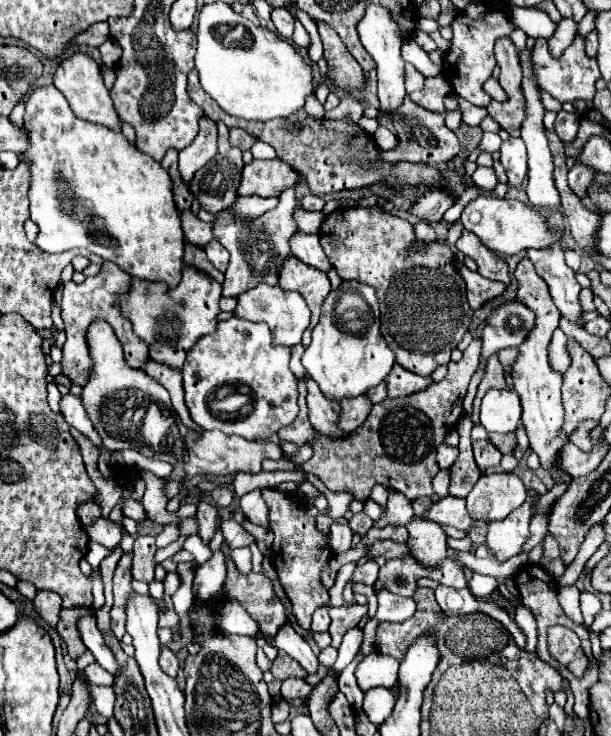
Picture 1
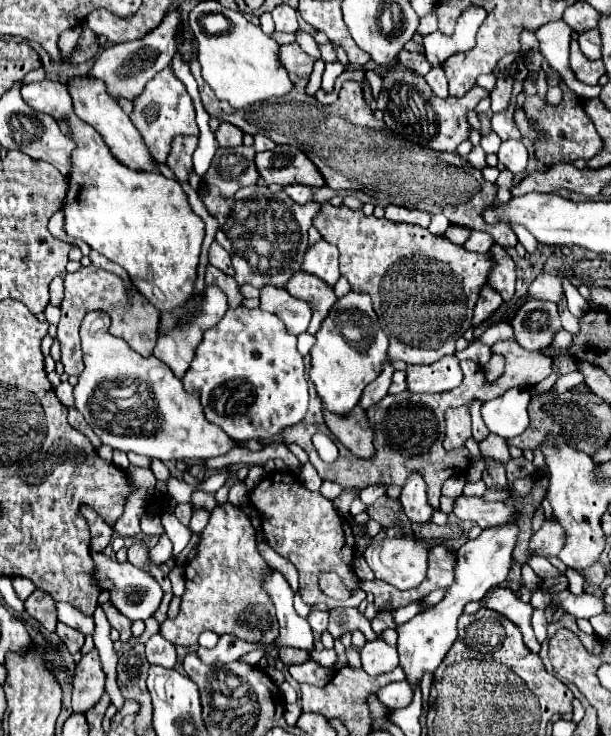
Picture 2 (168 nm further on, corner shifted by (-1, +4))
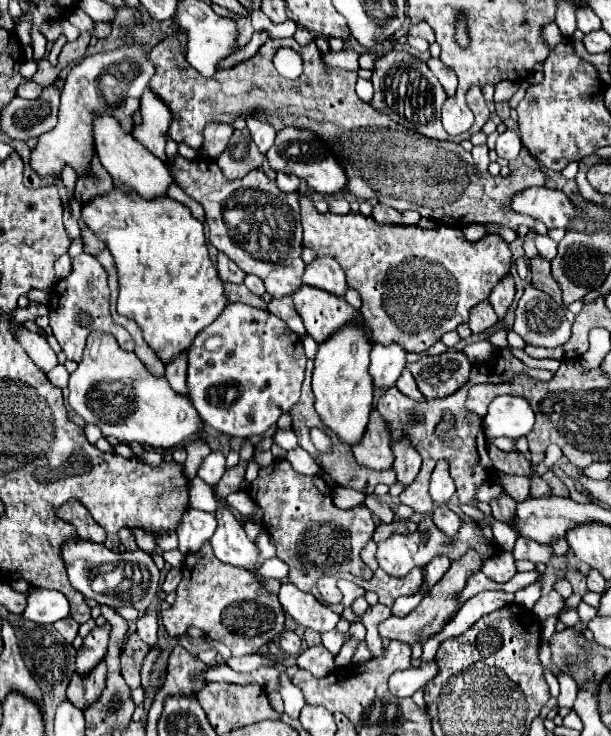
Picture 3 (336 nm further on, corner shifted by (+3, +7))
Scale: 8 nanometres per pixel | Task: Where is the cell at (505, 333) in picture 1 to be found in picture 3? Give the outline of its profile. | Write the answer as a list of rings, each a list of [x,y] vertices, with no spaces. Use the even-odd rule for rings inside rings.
[[[528,286],[516,308],[512,328],[530,346],[556,348],[570,338],[570,324],[564,308],[558,306],[546,292]]]

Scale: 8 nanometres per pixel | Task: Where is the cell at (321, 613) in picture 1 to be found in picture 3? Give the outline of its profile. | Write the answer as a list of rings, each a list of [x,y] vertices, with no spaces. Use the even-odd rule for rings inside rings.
[[[284,584],[280,588],[280,604],[286,614],[290,614],[296,624],[304,628],[312,628],[316,632],[328,632],[334,630],[340,616],[320,600],[316,600],[312,594],[300,592],[294,584]]]

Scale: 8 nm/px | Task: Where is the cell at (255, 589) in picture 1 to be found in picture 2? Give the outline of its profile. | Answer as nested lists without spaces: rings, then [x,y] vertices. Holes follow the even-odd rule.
[[[230,501],[218,505],[210,515],[210,523],[200,533],[196,555],[186,563],[186,591],[182,595],[180,613],[176,619],[162,623],[162,637],[174,645],[192,647],[198,643],[198,635],[208,629],[216,635],[228,633],[250,643],[274,643],[278,637],[274,605],[258,583],[258,575],[264,567],[266,561],[256,547],[256,531],[244,509]]]

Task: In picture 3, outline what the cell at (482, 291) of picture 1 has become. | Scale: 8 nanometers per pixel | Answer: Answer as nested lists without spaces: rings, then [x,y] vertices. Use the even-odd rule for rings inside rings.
[[[488,300],[478,302],[472,310],[470,310],[470,330],[472,332],[484,332],[486,328],[494,326],[498,322],[498,316],[492,308],[492,304]]]

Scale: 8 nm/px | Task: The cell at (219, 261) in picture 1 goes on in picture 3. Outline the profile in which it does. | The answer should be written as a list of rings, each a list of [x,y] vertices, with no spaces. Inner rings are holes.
[[[218,252],[218,260],[216,260],[216,268],[218,268],[218,274],[224,282],[234,282],[234,284],[242,284],[244,280],[244,272],[238,270],[238,266],[224,254],[224,252]]]

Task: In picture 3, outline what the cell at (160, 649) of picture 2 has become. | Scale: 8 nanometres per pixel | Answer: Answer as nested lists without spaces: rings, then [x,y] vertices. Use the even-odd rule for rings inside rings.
[[[148,610],[142,618],[138,618],[138,636],[152,648],[158,640],[156,632],[158,632],[158,614],[154,610]]]

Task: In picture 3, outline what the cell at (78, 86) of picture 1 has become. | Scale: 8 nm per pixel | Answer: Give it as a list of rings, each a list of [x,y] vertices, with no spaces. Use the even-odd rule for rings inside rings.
[[[106,112],[96,114],[92,126],[94,126],[94,144],[96,144],[96,152],[100,156],[100,162],[118,186],[122,186],[124,190],[134,190],[144,198],[156,198],[156,196],[166,194],[166,190],[172,182],[166,162],[156,158],[152,152],[146,152],[146,148],[138,140],[134,140],[134,136],[130,132],[126,132],[114,116],[110,116]]]

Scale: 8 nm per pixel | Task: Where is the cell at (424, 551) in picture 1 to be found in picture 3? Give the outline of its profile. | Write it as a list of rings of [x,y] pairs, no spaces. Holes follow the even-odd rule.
[[[400,440],[394,444],[394,470],[398,474],[398,482],[408,488],[418,472],[420,472],[420,464],[422,464],[422,458],[418,456],[418,452],[414,452],[414,448],[410,448],[410,444],[406,444],[406,440]]]

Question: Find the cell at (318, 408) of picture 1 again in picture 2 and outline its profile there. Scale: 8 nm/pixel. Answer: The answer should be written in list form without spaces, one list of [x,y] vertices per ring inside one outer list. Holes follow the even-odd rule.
[[[356,407],[352,415],[348,417],[338,417],[330,411],[324,409],[324,421],[330,427],[330,431],[338,437],[338,441],[348,447],[354,455],[362,459],[372,459],[376,449],[372,445],[374,441],[374,431],[370,427],[368,415],[362,407]]]

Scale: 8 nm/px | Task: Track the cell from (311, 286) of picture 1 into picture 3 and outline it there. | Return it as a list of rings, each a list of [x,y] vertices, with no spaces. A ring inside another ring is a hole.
[[[302,284],[292,294],[292,298],[298,314],[304,320],[306,334],[312,336],[318,344],[352,320],[364,324],[360,312],[354,310],[342,296],[322,292],[320,288]]]

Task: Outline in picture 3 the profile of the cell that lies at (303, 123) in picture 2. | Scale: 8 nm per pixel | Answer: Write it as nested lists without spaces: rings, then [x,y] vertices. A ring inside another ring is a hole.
[[[176,30],[172,36],[166,36],[160,44],[156,44],[150,52],[150,58],[156,64],[156,74],[150,80],[150,88],[154,88],[154,92],[158,92],[158,96],[162,96],[162,100],[166,100],[166,104],[170,104],[170,110],[174,112],[174,124],[170,124],[170,138],[176,144],[186,144],[188,148],[198,150],[202,146],[202,130],[206,124],[210,122],[226,122],[232,124],[236,120],[236,116],[248,118],[254,116],[260,122],[264,120],[266,124],[274,126],[276,132],[292,126],[296,130],[310,130],[314,132],[318,138],[322,138],[326,142],[326,146],[330,148],[330,152],[336,156],[336,160],[340,162],[340,166],[346,172],[346,190],[352,192],[356,198],[362,200],[370,200],[376,198],[382,204],[396,208],[396,210],[418,210],[424,218],[432,218],[432,220],[440,220],[446,226],[456,226],[456,228],[466,228],[470,224],[500,224],[500,226],[508,226],[512,230],[518,230],[518,226],[526,224],[528,228],[534,228],[534,220],[530,220],[528,216],[520,216],[516,212],[506,212],[502,208],[502,204],[510,204],[510,196],[522,188],[530,188],[530,186],[546,186],[546,174],[542,168],[528,168],[528,166],[520,166],[514,172],[510,172],[506,178],[502,176],[490,176],[490,172],[480,172],[474,166],[474,160],[470,156],[470,152],[466,152],[460,144],[454,142],[438,142],[438,140],[430,140],[418,132],[410,132],[406,128],[402,128],[400,124],[394,124],[388,116],[384,116],[382,112],[378,112],[376,108],[370,108],[368,102],[360,100],[354,92],[354,84],[358,80],[356,72],[346,72],[346,70],[334,70],[330,74],[322,74],[324,64],[322,64],[322,54],[318,52],[316,44],[308,44],[308,46],[298,46],[294,38],[276,38],[276,40],[268,40],[256,56],[236,64],[234,68],[222,68],[222,72],[218,72],[218,76],[214,76],[214,80],[206,80],[202,76],[198,76],[198,72],[194,72],[194,68],[190,68],[190,64],[186,62],[186,32],[184,30]],[[280,46],[290,46],[294,48],[302,60],[304,60],[304,72],[300,78],[296,80],[288,80],[284,76],[278,74],[278,70],[272,64],[272,58],[276,54],[276,50]]]

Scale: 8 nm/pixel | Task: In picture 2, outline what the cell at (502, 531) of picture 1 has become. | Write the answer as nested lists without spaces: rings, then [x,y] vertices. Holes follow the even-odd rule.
[[[500,525],[500,527],[484,529],[476,539],[466,541],[458,551],[456,567],[454,567],[456,579],[446,589],[444,599],[438,605],[424,609],[414,619],[406,621],[404,625],[396,629],[400,665],[404,667],[406,679],[410,681],[412,687],[418,685],[418,681],[422,679],[426,671],[434,673],[434,669],[442,663],[444,655],[448,653],[448,649],[458,637],[456,623],[458,623],[458,617],[464,613],[466,603],[484,597],[490,589],[498,587],[506,579],[512,565],[512,551],[516,545],[516,537],[518,537],[518,525]]]

